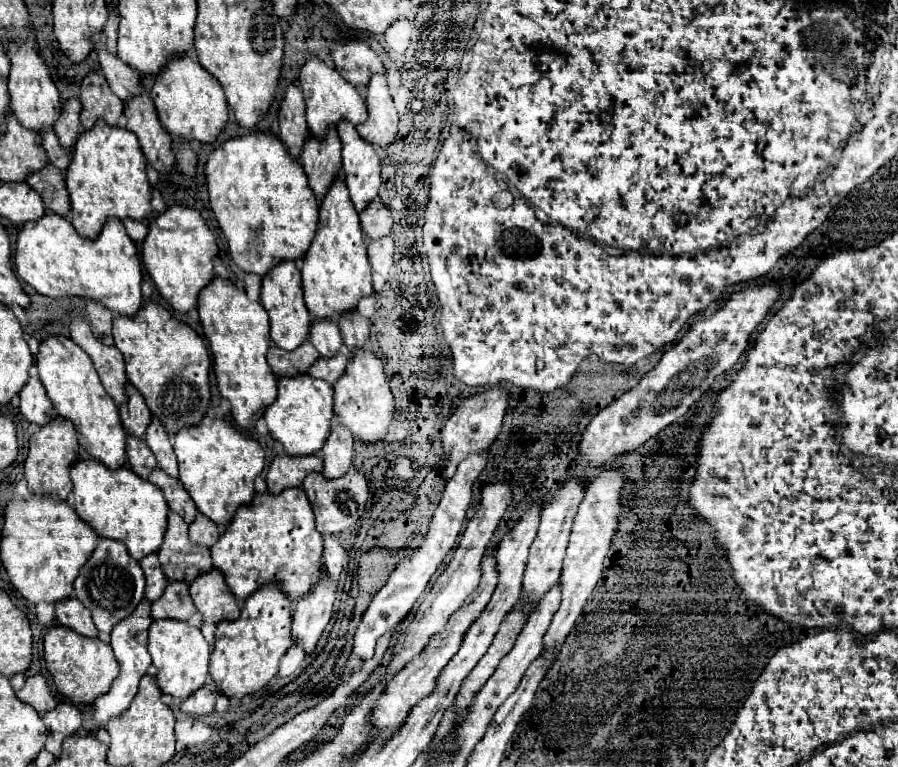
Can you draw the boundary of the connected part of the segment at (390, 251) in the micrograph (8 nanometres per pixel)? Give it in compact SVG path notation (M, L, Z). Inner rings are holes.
M391 237L379 239L379 241L369 241L367 245L369 251L369 263L373 267L375 273L379 273L381 277L389 279L391 271L393 271L393 257L395 257L395 245Z

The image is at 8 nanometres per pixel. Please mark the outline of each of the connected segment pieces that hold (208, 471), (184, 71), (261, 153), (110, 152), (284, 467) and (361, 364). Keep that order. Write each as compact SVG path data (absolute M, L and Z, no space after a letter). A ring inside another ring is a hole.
M205 417L197 427L185 427L175 435L179 481L197 505L197 511L217 525L229 525L241 505L255 497L253 481L265 467L265 453L257 441L237 431L231 423Z
M179 57L171 61L157 77L151 89L151 99L155 103L157 115L161 125L167 129L169 135L179 137L183 141L197 141L197 143L215 143L217 137L225 131L229 121L229 109L223 89L219 81L211 77L193 57Z
M251 133L225 141L209 155L205 175L211 197L211 209L229 241L231 259L241 271L265 277L281 261L297 261L305 257L317 233L319 201L309 189L307 177L303 175L303 167L289 157L285 145L277 137L273 137L271 133Z
M99 121L91 131L85 131L77 139L77 143L71 151L71 165L67 169L65 181L67 181L67 191L71 197L71 223L83 239L99 237L99 233L101 233L101 229L109 217L115 217L119 221L123 221L123 219L145 221L153 213L153 209L151 209L151 185L147 179L145 155L141 153L137 137L127 129L109 127L107 123Z
M277 455L267 471L267 487L269 493L277 495L287 487L301 487L303 477L307 473L321 473L323 471L323 459L317 455L309 457L289 457L289 455Z
M359 349L347 363L345 375L335 383L335 415L341 425L351 429L353 439L357 439L361 445L377 445L383 443L387 437L389 423L393 419L393 393L389 389L385 371L383 371L383 361L365 351Z

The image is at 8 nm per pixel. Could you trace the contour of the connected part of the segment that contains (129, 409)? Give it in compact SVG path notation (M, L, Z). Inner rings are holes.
M127 385L127 395L129 401L123 407L119 407L123 427L129 435L137 439L145 439L145 429L151 423L151 411L147 409L143 397L139 397L139 391L135 391L135 387Z

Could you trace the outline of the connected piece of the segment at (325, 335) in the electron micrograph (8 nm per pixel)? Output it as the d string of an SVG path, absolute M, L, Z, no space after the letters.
M313 321L309 341L315 345L321 357L333 357L333 353L337 353L343 345L335 321Z

